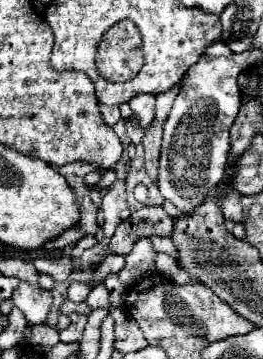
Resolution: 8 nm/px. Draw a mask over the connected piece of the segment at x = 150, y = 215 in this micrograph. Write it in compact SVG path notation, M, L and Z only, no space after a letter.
M145 207L140 209L125 219L115 235L111 237L111 245L109 251L111 253L119 253L125 255L131 251L133 243L141 237L151 237L151 235L165 235L169 237L173 231L173 217L169 217L165 213L163 207Z

